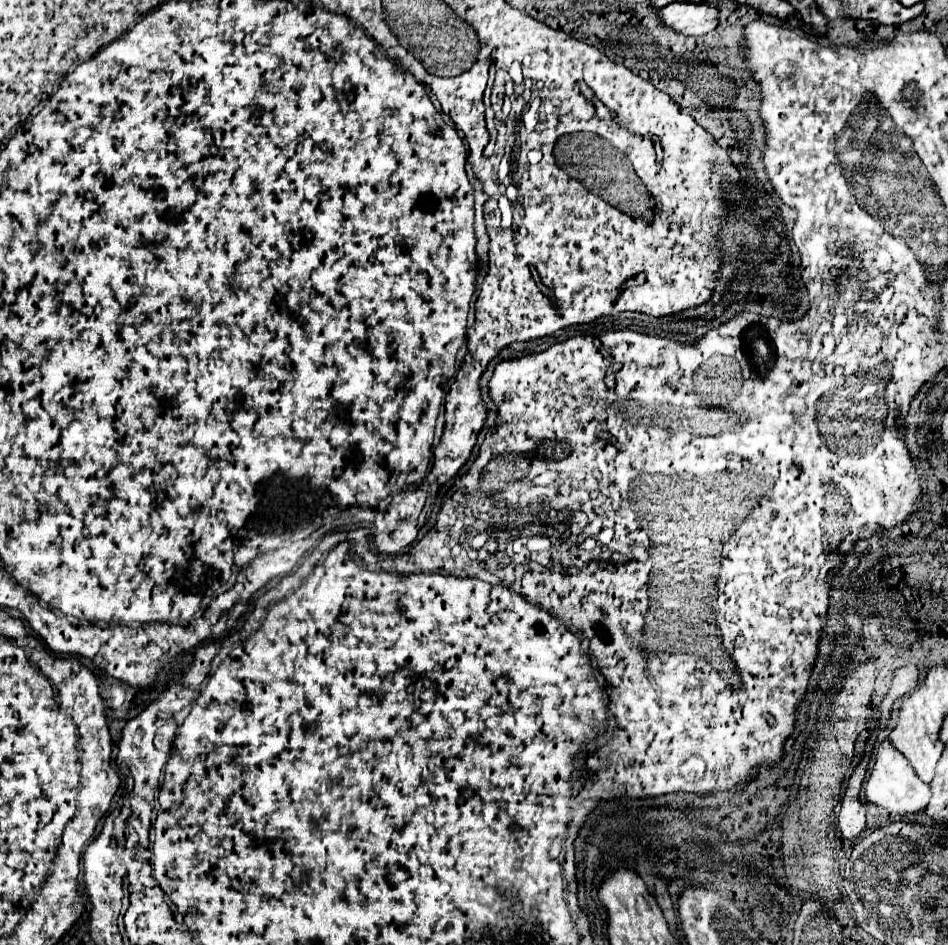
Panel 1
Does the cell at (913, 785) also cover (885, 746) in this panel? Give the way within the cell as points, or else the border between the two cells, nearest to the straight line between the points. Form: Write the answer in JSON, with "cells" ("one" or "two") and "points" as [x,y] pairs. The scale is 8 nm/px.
{"cells":"one","points":[[894,767]]}

